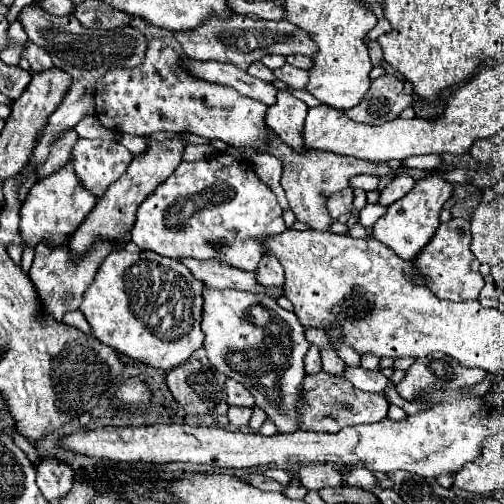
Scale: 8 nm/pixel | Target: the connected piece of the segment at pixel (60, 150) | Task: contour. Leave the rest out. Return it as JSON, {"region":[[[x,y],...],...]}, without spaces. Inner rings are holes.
{"region":[[[73,129],[67,131],[65,135],[61,135],[61,139],[57,139],[57,143],[53,143],[51,155],[49,155],[47,163],[37,171],[37,177],[47,177],[53,171],[57,171],[59,167],[63,167],[63,163],[67,163],[69,155],[71,155],[71,149],[77,143],[77,139],[79,137],[77,137],[77,133]]]}

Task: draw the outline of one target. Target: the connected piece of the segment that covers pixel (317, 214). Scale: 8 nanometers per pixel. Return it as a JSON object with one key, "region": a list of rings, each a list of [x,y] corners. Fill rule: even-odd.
{"region":[[[273,137],[273,147],[277,147],[277,157],[283,161],[283,179],[281,185],[285,189],[289,199],[289,209],[295,213],[295,217],[305,223],[309,229],[315,231],[329,231],[333,219],[327,211],[327,199],[335,191],[341,191],[347,187],[347,181],[353,175],[367,173],[367,175],[389,175],[391,167],[385,163],[369,163],[369,161],[357,161],[353,157],[329,153],[329,151],[307,151],[303,155],[291,151],[289,145],[285,145],[279,137]]]}

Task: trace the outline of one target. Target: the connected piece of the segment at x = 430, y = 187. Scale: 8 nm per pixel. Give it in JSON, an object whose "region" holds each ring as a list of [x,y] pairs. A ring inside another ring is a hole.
{"region":[[[429,175],[429,177],[421,179],[419,183],[415,183],[415,187],[405,197],[401,197],[399,201],[395,201],[387,207],[387,213],[371,229],[373,239],[385,243],[401,259],[413,263],[417,259],[417,255],[425,249],[425,245],[431,241],[437,227],[441,225],[439,213],[441,213],[443,203],[449,199],[451,191],[453,191],[453,187],[449,183],[445,183],[441,179],[441,175]]]}

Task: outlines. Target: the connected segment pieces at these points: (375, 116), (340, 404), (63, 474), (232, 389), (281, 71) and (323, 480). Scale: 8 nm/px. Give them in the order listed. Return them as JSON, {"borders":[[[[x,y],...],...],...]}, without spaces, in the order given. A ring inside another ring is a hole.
{"borders":[[[[381,75],[371,83],[363,101],[353,109],[347,109],[345,115],[355,123],[381,125],[397,119],[409,105],[411,95],[403,91],[403,83],[395,75]]],[[[319,371],[317,375],[303,379],[303,397],[305,397],[305,405],[299,407],[299,411],[303,413],[301,429],[317,431],[317,433],[337,433],[347,425],[377,423],[383,417],[387,417],[387,409],[389,409],[389,403],[381,393],[359,391],[347,379],[329,375],[325,371]]],[[[47,457],[37,467],[37,485],[47,501],[61,499],[73,487],[73,471],[65,461]]],[[[227,379],[223,385],[225,393],[227,393],[227,405],[245,405],[245,407],[253,407],[253,395],[237,381]]],[[[285,63],[279,69],[275,69],[275,77],[285,81],[291,89],[305,89],[307,83],[309,83],[309,71],[297,69],[297,67],[289,65],[289,63]]],[[[303,465],[299,469],[299,477],[301,477],[301,485],[307,489],[345,485],[341,479],[341,473],[331,465]]]]}

